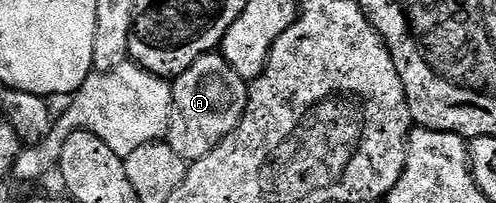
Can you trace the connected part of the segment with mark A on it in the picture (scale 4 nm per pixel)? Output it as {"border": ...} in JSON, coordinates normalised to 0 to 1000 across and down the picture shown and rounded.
{"border":[[[421,261],[399,281],[383,340],[353,374],[347,409],[347,596],[335,695],[359,773],[393,793],[415,773],[488,596],[500,512],[502,414],[468,335],[450,271]]]}

